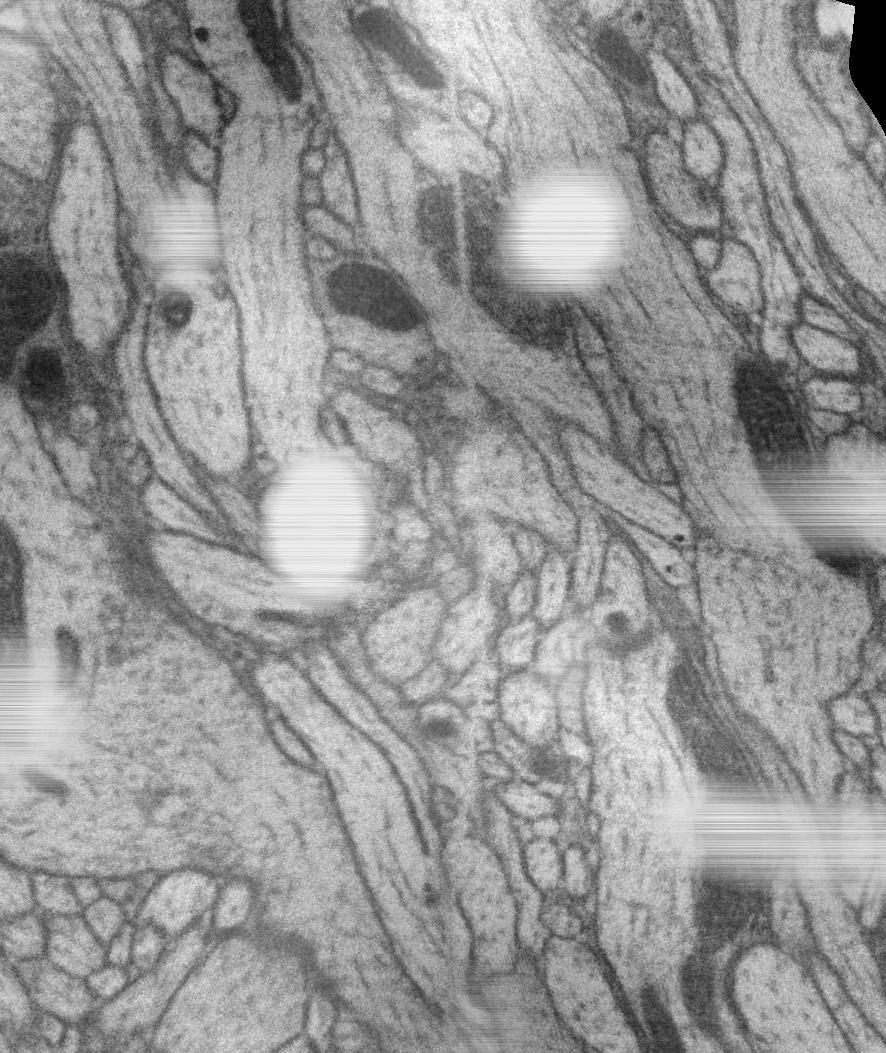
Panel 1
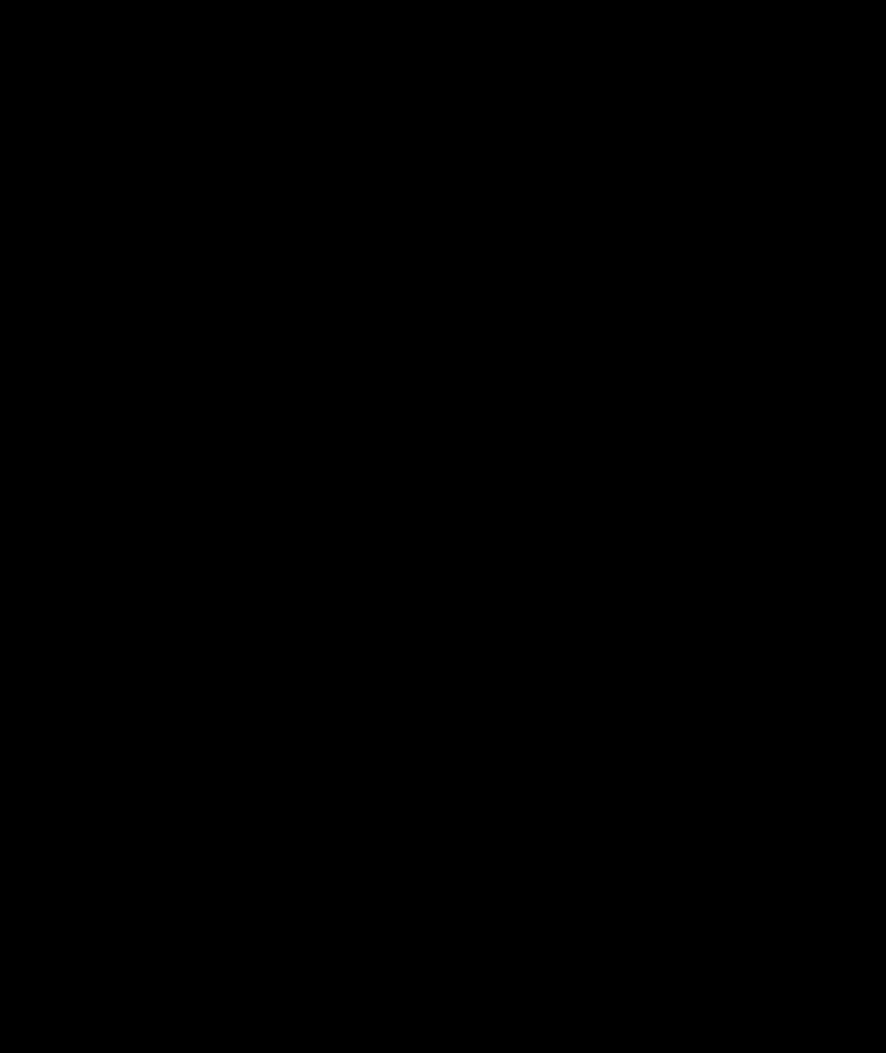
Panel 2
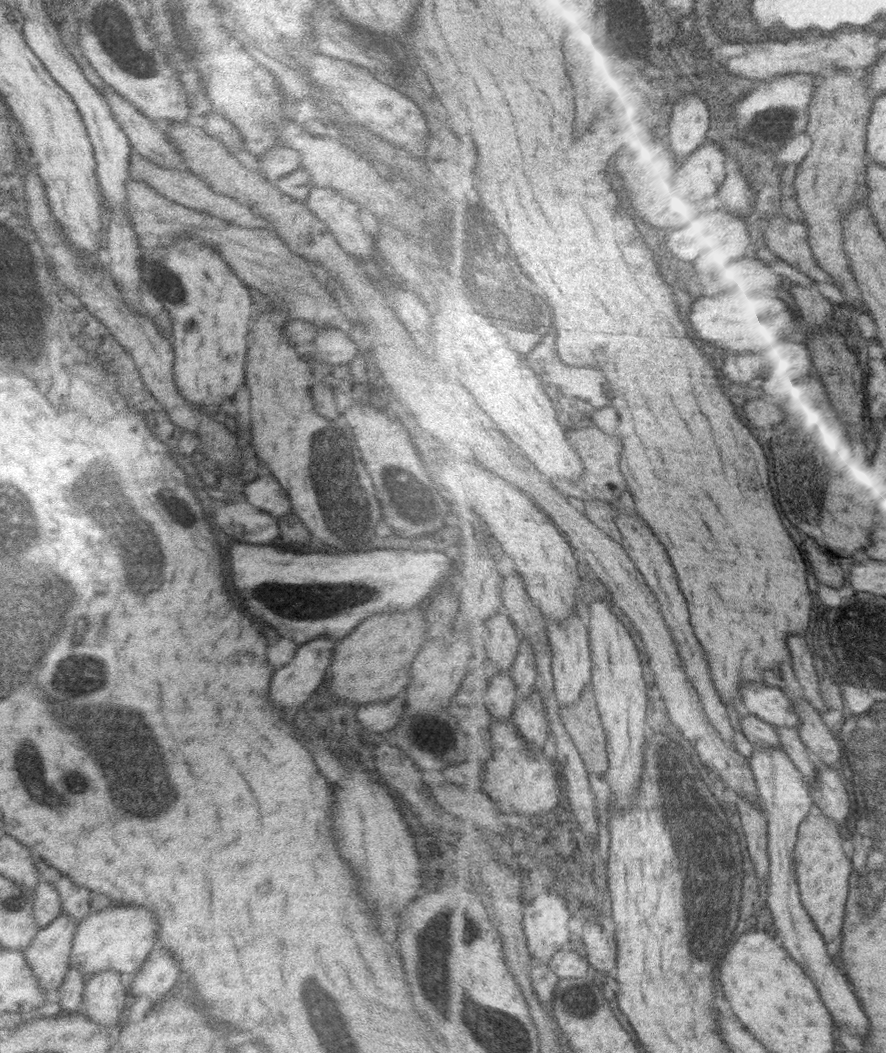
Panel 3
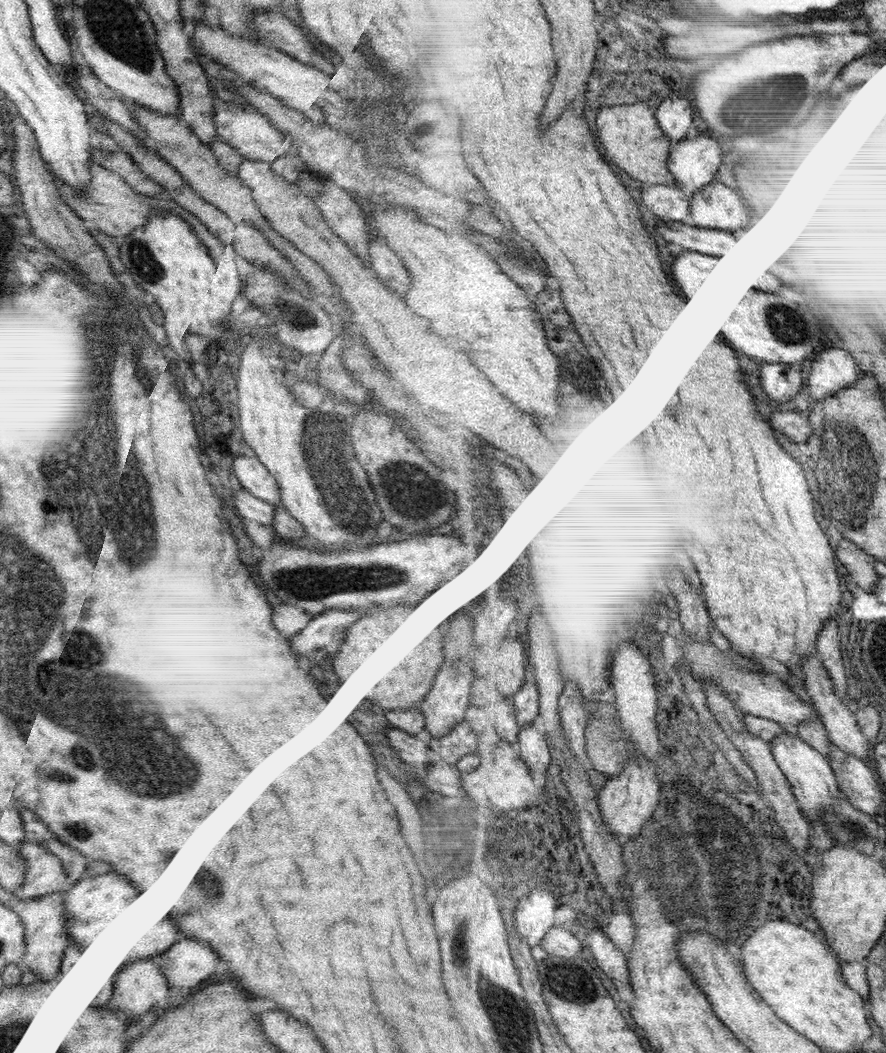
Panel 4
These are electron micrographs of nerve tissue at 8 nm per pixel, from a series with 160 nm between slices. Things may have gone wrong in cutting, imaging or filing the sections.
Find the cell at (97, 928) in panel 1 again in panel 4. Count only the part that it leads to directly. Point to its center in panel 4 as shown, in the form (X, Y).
(45, 940)

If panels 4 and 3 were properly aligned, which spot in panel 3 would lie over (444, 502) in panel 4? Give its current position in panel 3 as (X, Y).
(445, 522)

